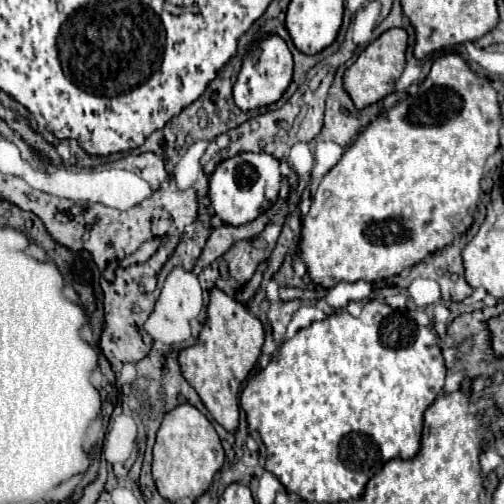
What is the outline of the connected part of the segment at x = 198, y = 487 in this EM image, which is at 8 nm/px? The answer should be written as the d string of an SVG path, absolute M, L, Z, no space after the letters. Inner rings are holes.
M184 403L172 409L156 435L154 443L154 461L152 461L152 477L158 493L176 503L184 497L200 497L208 491L216 471L224 463L224 449L220 445L220 437L212 423L190 403Z

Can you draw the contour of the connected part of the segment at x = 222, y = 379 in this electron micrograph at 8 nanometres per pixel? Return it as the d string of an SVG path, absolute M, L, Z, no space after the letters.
M220 289L210 291L210 303L206 309L206 323L192 347L178 353L178 363L184 379L192 383L210 415L226 429L238 427L238 391L248 377L264 345L264 329L260 319L250 313L248 307L232 299Z

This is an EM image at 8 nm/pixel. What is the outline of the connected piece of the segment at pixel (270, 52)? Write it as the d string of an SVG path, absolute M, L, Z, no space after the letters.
M268 35L244 55L236 83L232 87L234 103L242 111L266 107L270 103L276 103L284 95L290 81L292 81L292 53L280 35Z

